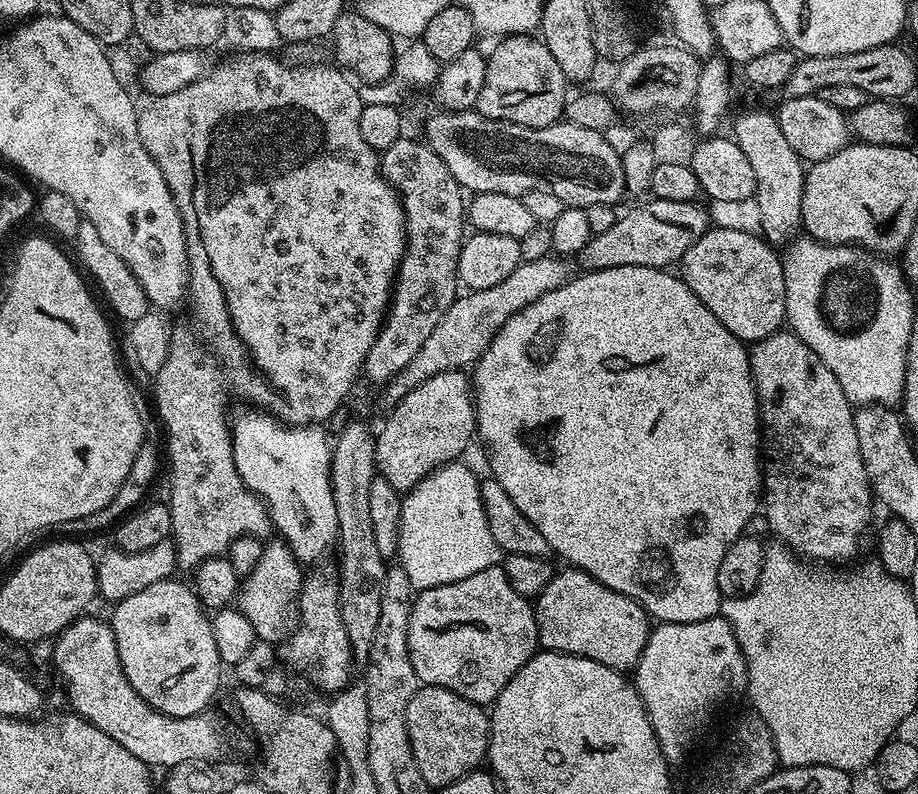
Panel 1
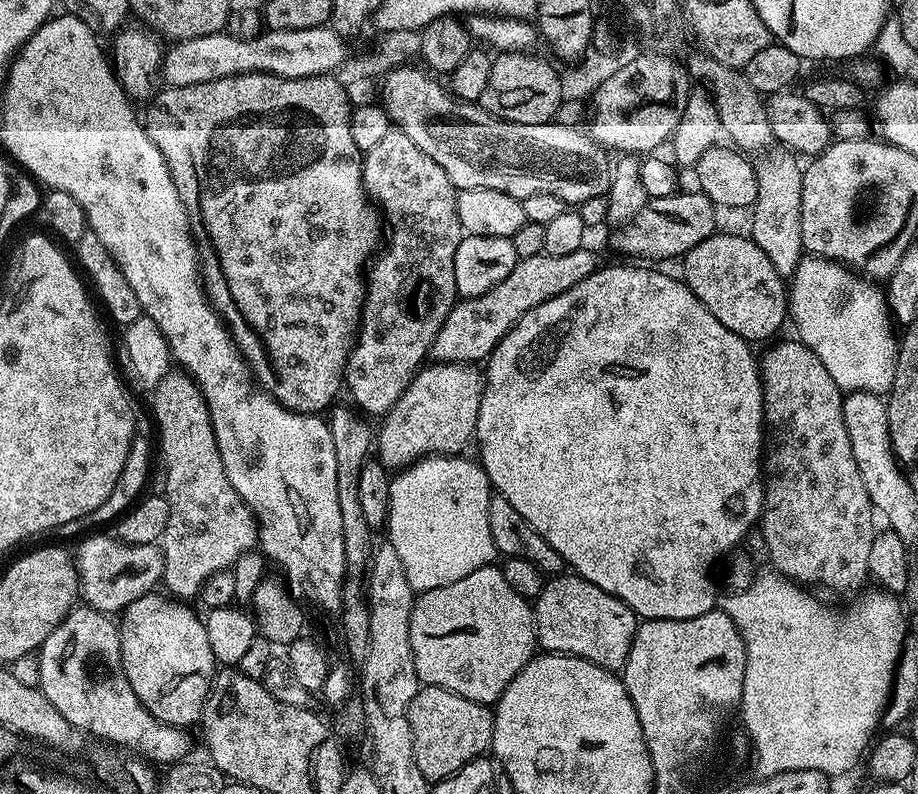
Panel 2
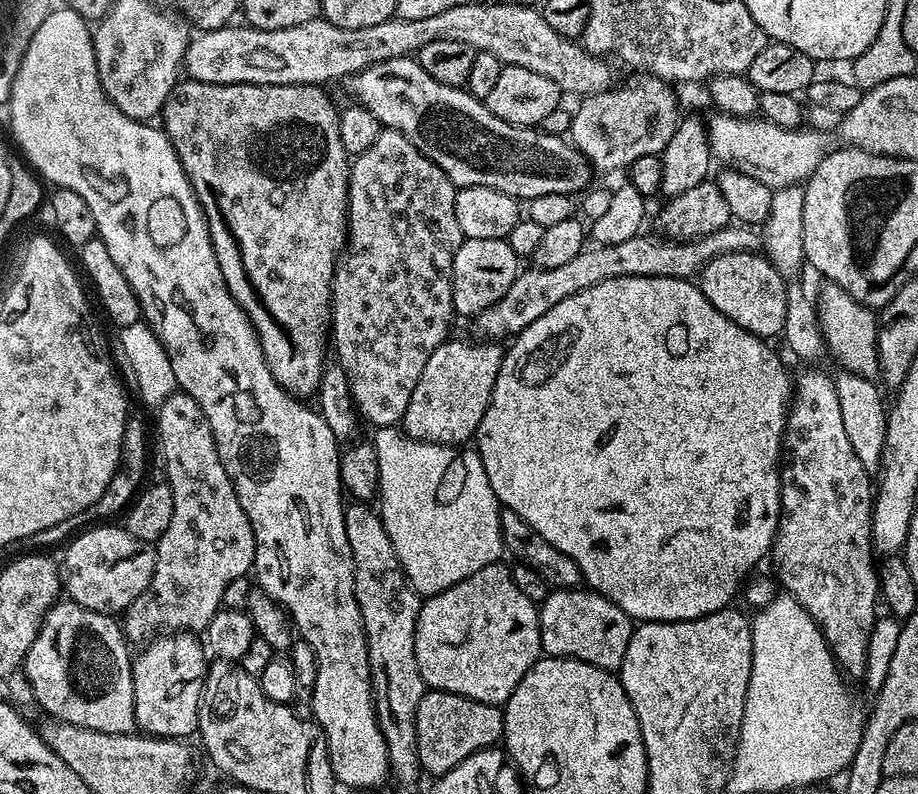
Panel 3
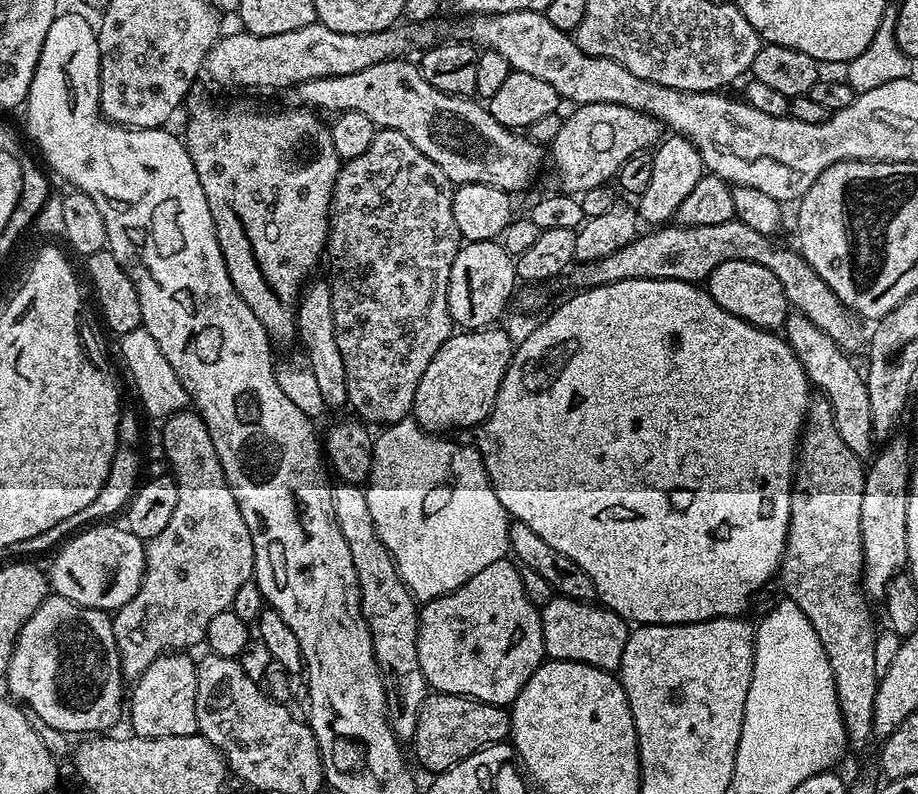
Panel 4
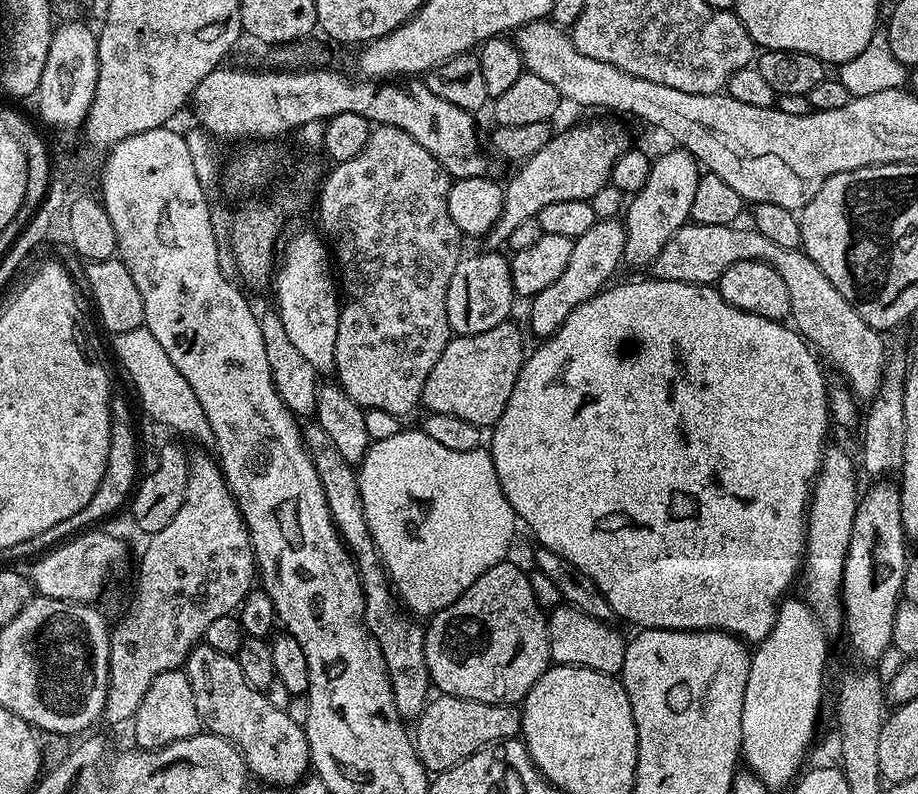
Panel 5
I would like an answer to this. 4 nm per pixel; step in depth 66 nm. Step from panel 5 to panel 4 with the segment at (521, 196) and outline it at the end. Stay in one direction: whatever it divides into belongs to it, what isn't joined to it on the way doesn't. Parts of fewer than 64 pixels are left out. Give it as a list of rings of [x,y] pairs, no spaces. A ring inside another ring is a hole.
[[[598,102],[581,104],[571,110],[569,116],[563,117],[562,130],[558,130],[558,138],[554,138],[550,146],[550,160],[556,163],[561,193],[579,194],[615,181],[620,168],[630,157],[647,153],[661,143],[660,121],[630,106]]]

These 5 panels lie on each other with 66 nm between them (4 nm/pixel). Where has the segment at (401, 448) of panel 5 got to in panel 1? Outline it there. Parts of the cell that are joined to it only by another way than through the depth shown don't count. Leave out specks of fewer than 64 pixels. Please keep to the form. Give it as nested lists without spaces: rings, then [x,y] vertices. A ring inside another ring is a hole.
[[[464,462],[444,464],[414,485],[400,502],[400,533],[398,534],[398,567],[406,574],[408,584],[414,590],[423,590],[458,582],[478,574],[478,570],[497,567],[502,553],[490,526],[486,522],[484,504],[480,500],[478,476],[475,476]]]

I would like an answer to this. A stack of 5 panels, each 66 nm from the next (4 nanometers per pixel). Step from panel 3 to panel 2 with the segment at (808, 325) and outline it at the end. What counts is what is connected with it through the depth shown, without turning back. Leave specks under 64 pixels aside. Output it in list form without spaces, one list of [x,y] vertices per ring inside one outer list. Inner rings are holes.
[[[792,160],[757,161],[758,198],[753,206],[758,209],[756,232],[750,238],[766,254],[780,276],[793,277],[804,257],[802,242],[802,176],[801,165]]]

